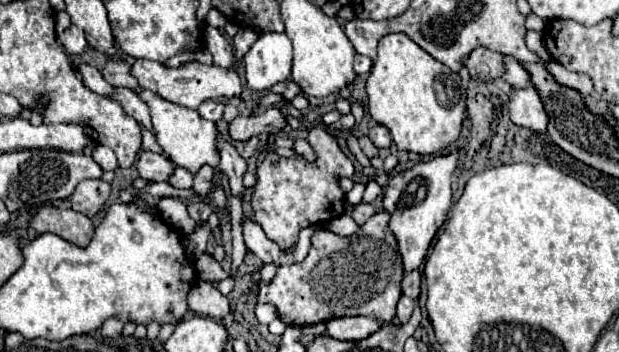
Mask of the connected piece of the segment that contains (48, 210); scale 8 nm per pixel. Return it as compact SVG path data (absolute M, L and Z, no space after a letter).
M46 205L40 209L38 215L32 217L28 225L28 239L32 241L44 233L54 233L66 239L68 243L84 249L92 239L94 223L88 217L84 217L84 213Z

